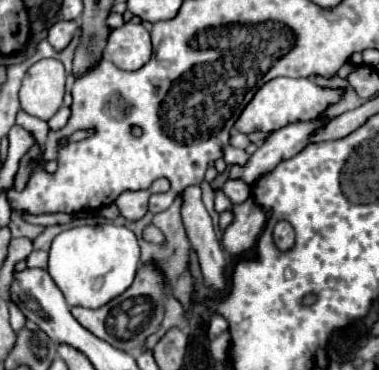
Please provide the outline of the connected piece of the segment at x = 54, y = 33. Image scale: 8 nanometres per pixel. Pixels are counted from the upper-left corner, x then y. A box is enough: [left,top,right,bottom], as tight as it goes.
[48,21,76,51]

